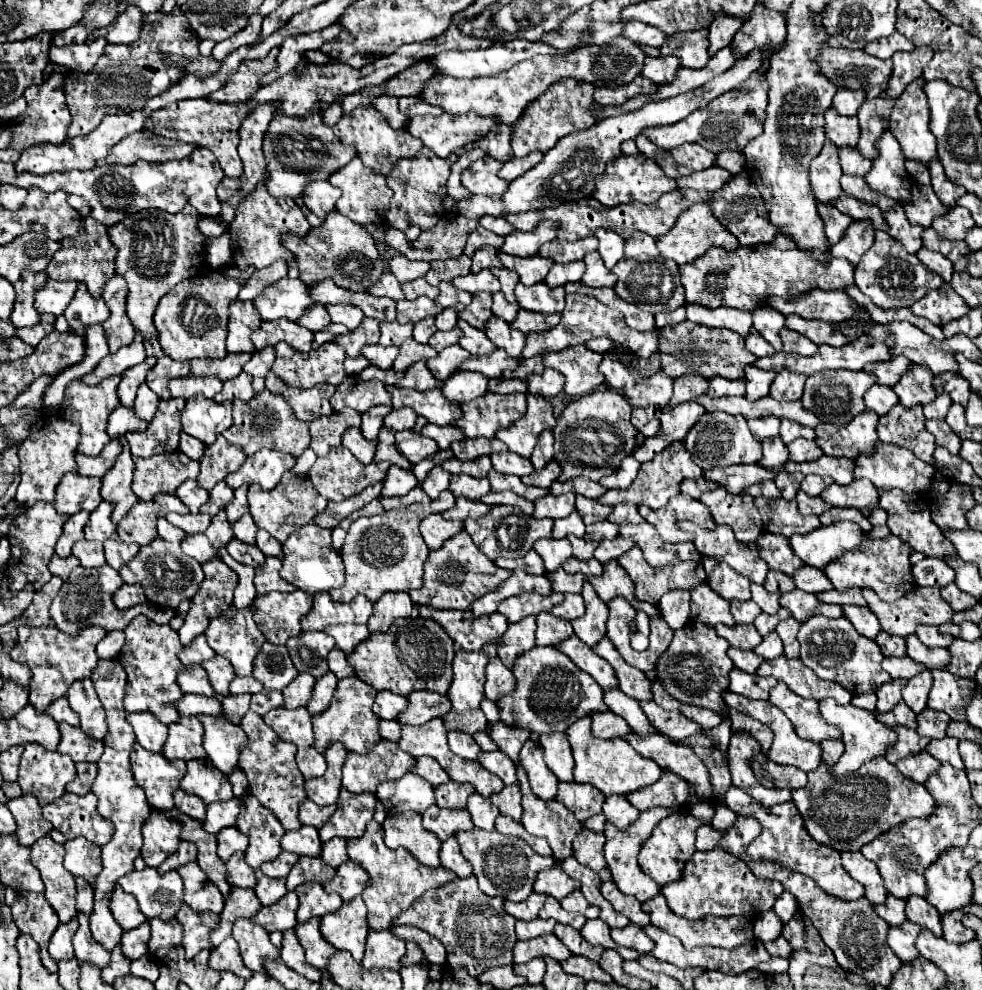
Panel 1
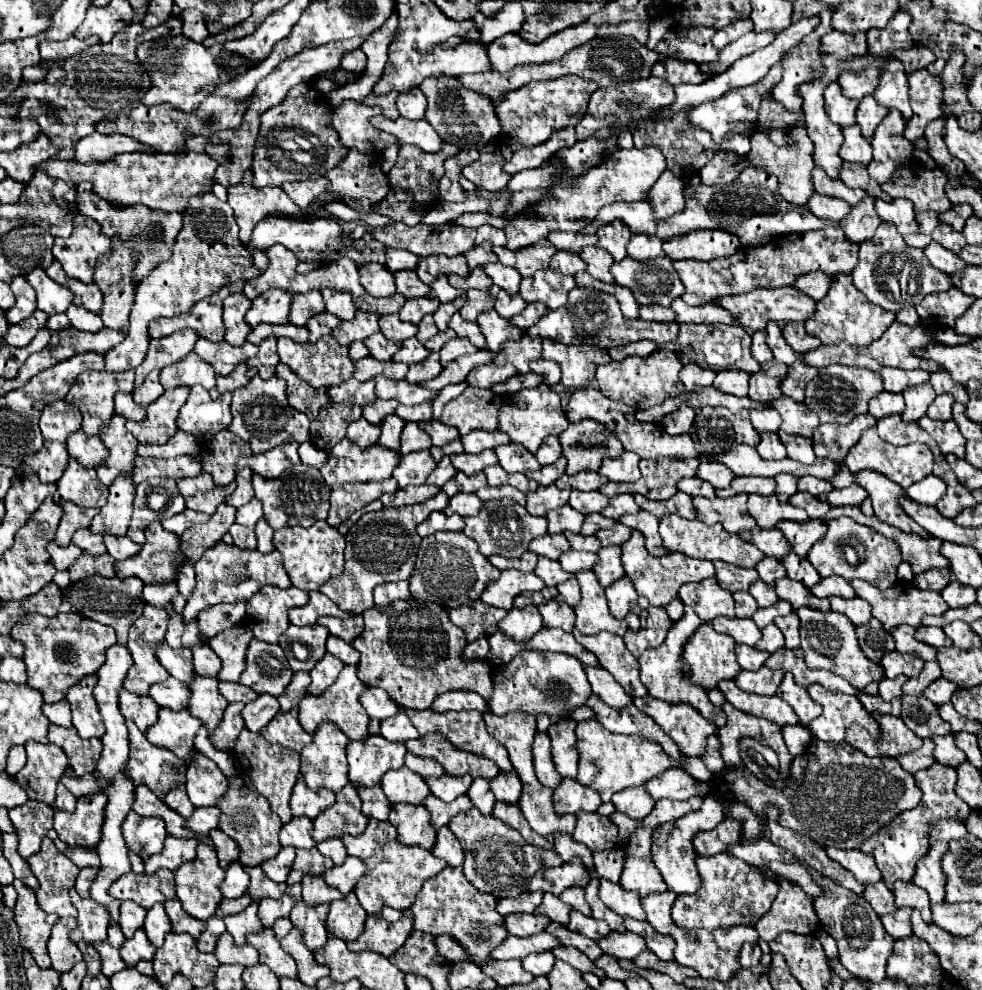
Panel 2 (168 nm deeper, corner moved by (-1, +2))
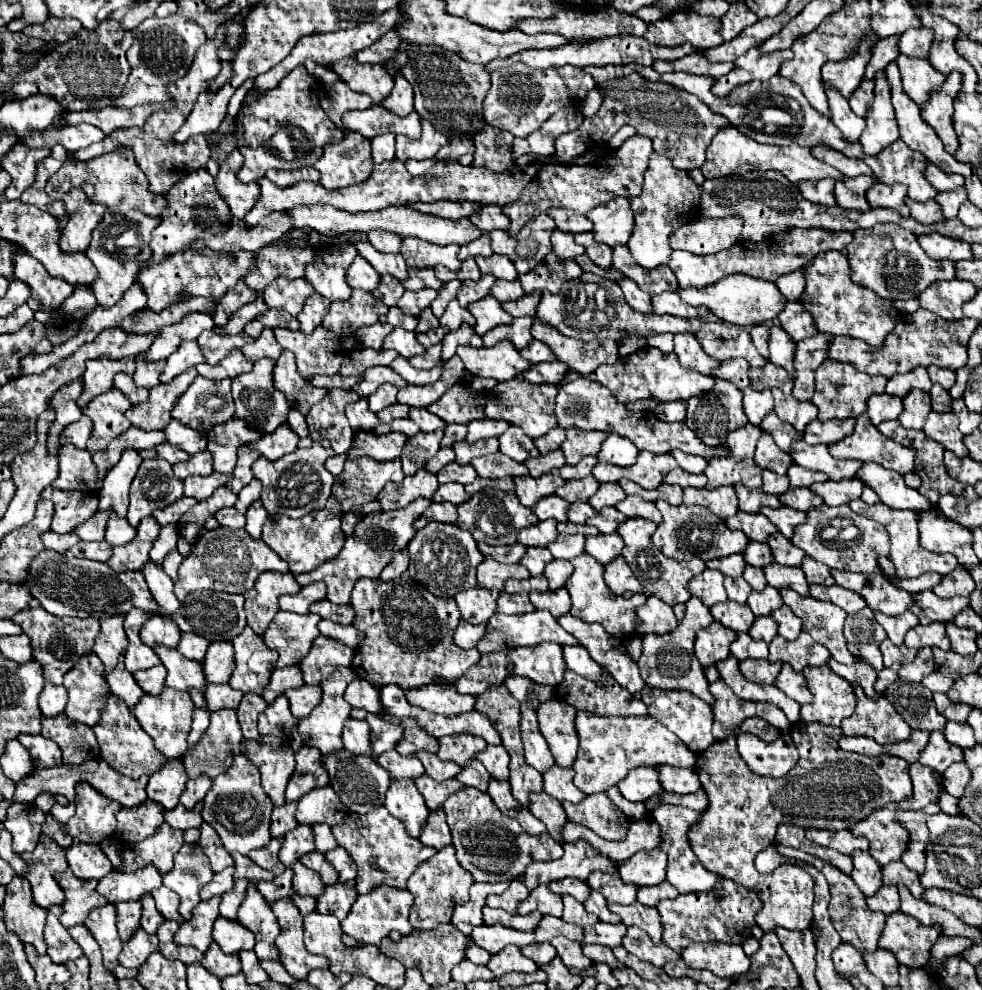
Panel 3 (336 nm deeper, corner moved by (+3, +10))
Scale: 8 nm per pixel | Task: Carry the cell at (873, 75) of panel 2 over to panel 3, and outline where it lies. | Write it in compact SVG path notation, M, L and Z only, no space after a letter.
M898 36L882 38L870 48L870 60L866 64L866 74L862 80L874 80L876 72L884 70L888 62L898 58Z

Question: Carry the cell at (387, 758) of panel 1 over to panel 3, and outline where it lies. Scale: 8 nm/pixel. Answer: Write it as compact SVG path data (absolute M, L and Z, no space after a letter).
M348 720L346 722L346 730L342 734L344 740L344 748L354 754L366 754L366 756L374 756L372 752L372 738L370 738L370 726L368 722L360 722L360 720Z

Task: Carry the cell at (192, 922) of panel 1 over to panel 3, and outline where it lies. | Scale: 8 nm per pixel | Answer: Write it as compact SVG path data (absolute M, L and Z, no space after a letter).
M162 886L162 888L154 890L152 896L154 896L154 900L156 900L156 908L162 912L162 916L164 916L166 920L174 920L174 922L178 922L178 924L184 922L184 920L180 918L180 914L178 914L178 902L180 902L178 894L174 894L174 892L168 890L166 886Z

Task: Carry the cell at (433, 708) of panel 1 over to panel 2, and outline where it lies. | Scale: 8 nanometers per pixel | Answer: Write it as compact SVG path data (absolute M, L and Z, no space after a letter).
M398 712L396 716L380 722L380 736L390 742L408 742L418 738L418 732L414 732L414 726L406 712Z

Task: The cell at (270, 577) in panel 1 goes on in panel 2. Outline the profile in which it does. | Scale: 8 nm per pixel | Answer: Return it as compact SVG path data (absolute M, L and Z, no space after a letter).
M216 542L210 550L206 550L206 554L202 554L200 560L194 562L194 570L196 570L196 586L194 586L192 594L186 598L186 606L182 612L184 622L194 620L200 610L220 604L220 602L240 602L240 600L246 602L266 584L272 584L278 588L292 586L284 566L282 566L282 554L278 554L278 550L274 550L270 554L260 554L258 550L250 552L250 550L242 550L234 544Z

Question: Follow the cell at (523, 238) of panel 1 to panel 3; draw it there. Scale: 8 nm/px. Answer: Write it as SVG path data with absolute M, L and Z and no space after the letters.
M632 136L628 138L618 152L614 152L610 164L600 166L564 166L564 164L546 164L536 178L526 186L518 202L512 202L504 208L504 214L510 218L508 234L518 234L524 224L534 220L542 210L548 208L568 208L576 214L586 216L592 208L600 206L602 202L608 202L614 196L626 196L632 198L642 190L644 184L644 172L648 168L648 158L654 152L652 140L646 136Z

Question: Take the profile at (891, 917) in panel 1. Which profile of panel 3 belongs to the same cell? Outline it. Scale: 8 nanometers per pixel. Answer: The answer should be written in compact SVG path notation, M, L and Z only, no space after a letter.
M868 852L852 854L852 862L854 862L852 880L864 892L864 896L874 896L882 888L882 870L878 862L874 862L874 858Z

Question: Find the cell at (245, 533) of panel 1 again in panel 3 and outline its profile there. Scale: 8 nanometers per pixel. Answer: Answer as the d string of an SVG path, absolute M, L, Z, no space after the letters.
M254 478L246 488L242 488L242 490L240 490L238 500L236 500L236 506L234 506L234 508L236 508L240 514L246 514L248 506L260 498L260 490L262 490L262 484Z

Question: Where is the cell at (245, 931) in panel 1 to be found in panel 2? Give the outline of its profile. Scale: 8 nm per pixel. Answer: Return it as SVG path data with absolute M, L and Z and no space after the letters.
M250 902L242 912L226 916L226 930L232 934L236 944L244 944L246 942L246 934L250 932L260 932L262 924L258 920L258 902Z

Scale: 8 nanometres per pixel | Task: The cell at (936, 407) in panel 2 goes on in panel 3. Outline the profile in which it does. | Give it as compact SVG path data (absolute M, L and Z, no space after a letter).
M940 384L932 386L930 398L932 398L932 410L936 410L936 412L950 412L952 410L952 398L950 398L948 390L944 390Z

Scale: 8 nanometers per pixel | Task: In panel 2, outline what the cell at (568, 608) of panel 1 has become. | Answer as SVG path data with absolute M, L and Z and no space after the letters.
M572 576L570 580L566 580L566 582L562 582L558 586L558 598L568 602L570 606L578 604L578 600L580 600L580 586L576 582L576 576Z

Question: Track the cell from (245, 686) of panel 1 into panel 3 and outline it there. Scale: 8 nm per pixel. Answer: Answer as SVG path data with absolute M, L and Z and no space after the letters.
M210 684L206 688L206 702L210 710L218 710L218 708L238 708L240 700L242 700L242 692L234 690L230 684Z

